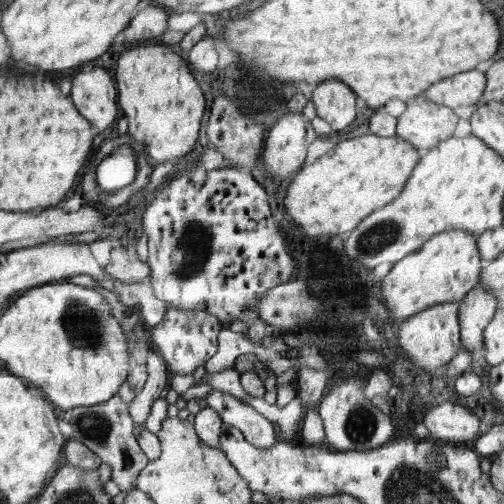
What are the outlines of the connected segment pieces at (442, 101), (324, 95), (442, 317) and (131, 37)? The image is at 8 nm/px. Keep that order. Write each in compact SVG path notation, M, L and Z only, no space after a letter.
M484 69L468 70L434 82L419 97L425 97L427 102L448 106L450 109L457 106L475 106L484 94L486 85Z
M341 80L323 82L312 93L311 102L332 130L343 130L357 118L357 94Z
M459 302L433 306L398 323L399 348L423 372L431 374L439 366L449 364L460 351L460 320L457 307Z
M149 6L143 12L139 12L129 28L124 31L126 48L135 46L139 42L156 41L169 26L169 12L163 6Z

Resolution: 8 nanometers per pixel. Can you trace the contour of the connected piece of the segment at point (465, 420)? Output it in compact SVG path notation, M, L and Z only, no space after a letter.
M443 401L427 408L421 423L429 436L445 442L473 440L479 432L479 420L467 412L468 402Z

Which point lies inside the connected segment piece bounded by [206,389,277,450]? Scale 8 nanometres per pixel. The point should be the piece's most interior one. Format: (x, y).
(258, 429)

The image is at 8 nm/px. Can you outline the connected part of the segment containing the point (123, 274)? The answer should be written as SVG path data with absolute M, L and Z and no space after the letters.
M120 245L111 252L111 262L105 268L110 277L123 282L151 282L151 265L147 260L143 262L136 251L131 252L127 246Z

